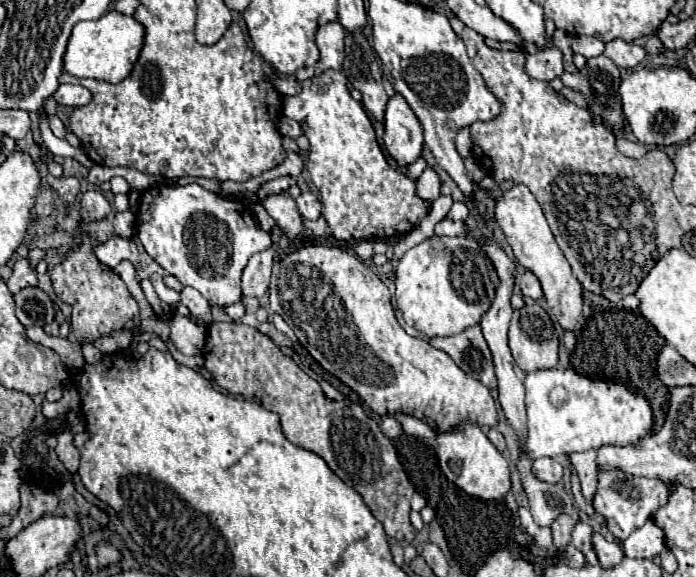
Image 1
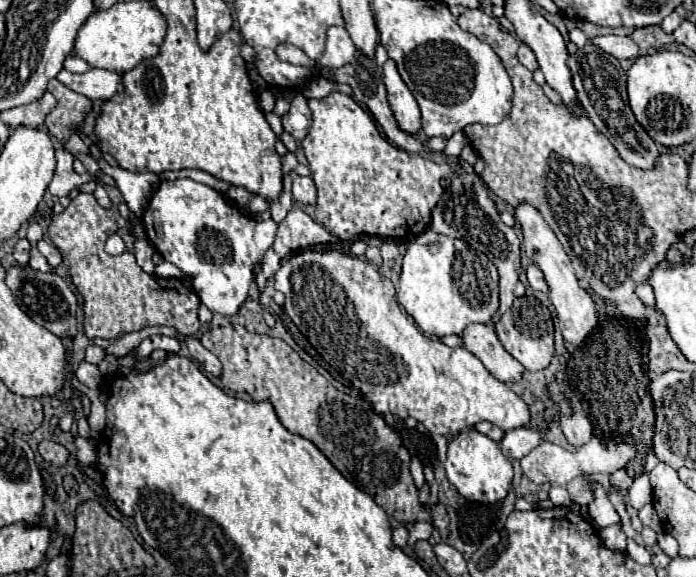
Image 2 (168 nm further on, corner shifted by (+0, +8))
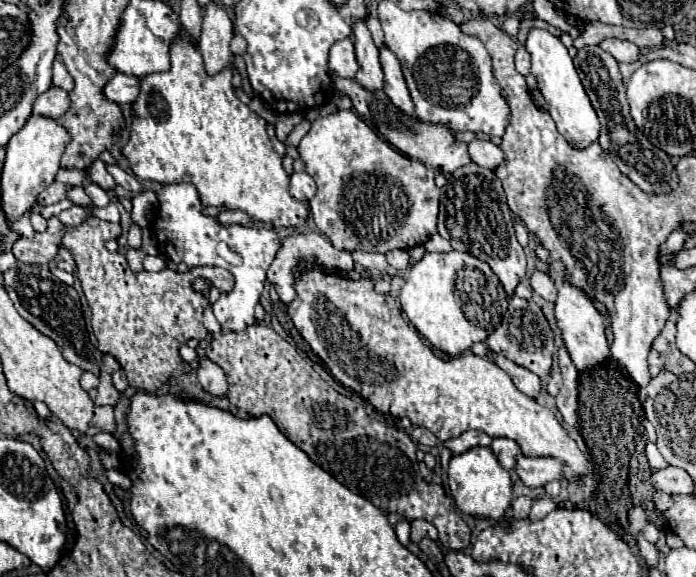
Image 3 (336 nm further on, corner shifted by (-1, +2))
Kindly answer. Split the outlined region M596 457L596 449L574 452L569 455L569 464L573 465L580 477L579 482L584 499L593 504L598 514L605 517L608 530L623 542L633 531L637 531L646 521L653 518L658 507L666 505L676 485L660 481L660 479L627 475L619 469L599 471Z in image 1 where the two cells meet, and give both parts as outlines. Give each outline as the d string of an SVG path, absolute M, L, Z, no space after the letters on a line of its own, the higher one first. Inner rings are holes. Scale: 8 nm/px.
M589 449L584 452L574 452L569 455L569 464L573 465L580 477L580 487L584 499L593 504L597 493L599 469L596 463L597 450Z
M619 469L599 471L593 508L605 517L608 530L623 542L633 531L637 531L646 521L653 518L658 507L666 505L675 486L660 479L627 475Z

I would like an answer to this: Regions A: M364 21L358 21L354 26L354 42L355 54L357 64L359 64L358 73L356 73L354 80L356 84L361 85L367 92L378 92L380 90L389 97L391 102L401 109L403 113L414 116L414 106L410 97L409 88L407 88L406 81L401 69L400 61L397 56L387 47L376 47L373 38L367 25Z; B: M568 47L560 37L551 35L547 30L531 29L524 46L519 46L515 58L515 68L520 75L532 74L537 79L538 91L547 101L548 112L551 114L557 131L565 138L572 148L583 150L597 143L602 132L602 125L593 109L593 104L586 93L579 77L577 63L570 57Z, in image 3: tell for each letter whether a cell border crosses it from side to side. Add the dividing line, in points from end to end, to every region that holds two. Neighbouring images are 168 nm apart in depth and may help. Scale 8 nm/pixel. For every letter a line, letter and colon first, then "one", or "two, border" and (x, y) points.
A: two, border (378, 48), (378, 57), (383, 73), (382, 90)
B: two, border (524, 45), (529, 54), (531, 73)

